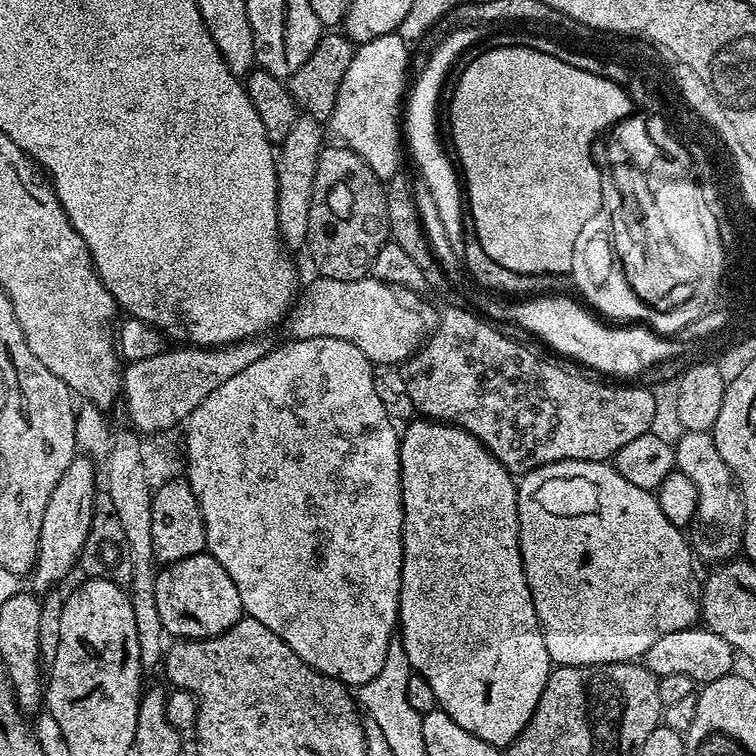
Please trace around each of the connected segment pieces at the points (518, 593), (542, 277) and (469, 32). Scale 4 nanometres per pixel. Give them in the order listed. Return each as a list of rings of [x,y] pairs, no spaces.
[[[416,418],[416,421],[414,421],[405,432],[403,429],[402,435],[400,436],[400,485],[402,486],[402,506],[404,507],[404,557],[402,558],[402,582],[400,583],[399,639],[404,641],[406,654],[412,663],[413,673],[422,678],[426,678],[430,682],[430,686],[434,686],[434,698],[436,699],[437,705],[439,705],[447,716],[454,718],[454,722],[458,722],[458,726],[462,726],[462,730],[470,730],[470,734],[474,734],[478,738],[482,738],[491,744],[507,746],[511,744],[518,733],[527,726],[528,720],[534,714],[534,710],[538,706],[538,698],[542,698],[542,690],[546,686],[548,675],[552,673],[554,667],[550,654],[546,650],[544,635],[542,634],[540,623],[536,617],[534,598],[530,594],[530,586],[526,582],[524,563],[522,562],[522,554],[520,553],[520,527],[518,526],[518,506],[516,505],[517,481],[514,479],[513,473],[507,472],[502,466],[502,462],[498,462],[498,458],[491,456],[486,450],[486,446],[482,446],[482,442],[478,442],[478,438],[474,438],[466,430],[455,428],[453,424],[442,424],[427,418]]]
[[[464,214],[461,218],[462,234],[465,236],[465,256],[462,259],[463,267],[481,284],[484,288],[489,288],[492,294],[505,292],[508,298],[531,298],[532,300],[543,300],[545,298],[559,298],[565,303],[579,307],[582,313],[590,314],[591,320],[606,324],[609,331],[616,329],[617,321],[613,318],[612,312],[604,312],[600,304],[592,304],[592,299],[588,297],[588,292],[580,288],[580,280],[576,280],[576,244],[580,240],[582,232],[576,232],[576,240],[572,240],[572,256],[568,260],[568,268],[559,268],[552,272],[524,272],[521,268],[508,268],[508,264],[500,264],[488,248],[484,248],[484,239],[480,236],[480,224],[470,214]]]
[[[479,27],[464,28],[457,34],[450,35],[427,57],[427,64],[419,74],[414,86],[409,87],[404,102],[404,136],[406,144],[410,146],[411,159],[442,158],[444,144],[440,142],[438,134],[438,100],[442,92],[442,84],[460,54],[476,43],[483,32]]]

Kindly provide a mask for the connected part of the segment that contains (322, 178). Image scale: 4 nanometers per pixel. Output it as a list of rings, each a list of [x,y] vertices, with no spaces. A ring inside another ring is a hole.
[[[325,146],[320,149],[318,166],[314,174],[314,194],[310,198],[310,222],[308,223],[308,243],[306,252],[312,255],[312,264],[325,280],[365,279],[372,271],[374,258],[378,258],[378,250],[389,243],[388,231],[388,194],[385,185],[366,166],[366,162],[354,150],[343,146]]]

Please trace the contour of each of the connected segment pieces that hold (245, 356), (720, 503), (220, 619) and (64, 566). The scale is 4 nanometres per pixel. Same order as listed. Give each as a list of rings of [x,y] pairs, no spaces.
[[[264,338],[240,340],[237,344],[225,344],[215,348],[176,346],[154,358],[131,361],[122,372],[122,404],[128,411],[128,420],[140,434],[164,434],[167,428],[187,421],[193,410],[222,382],[230,382],[234,374],[242,374],[246,366],[258,362],[270,351]]]
[[[685,431],[681,438],[675,441],[676,468],[694,482],[694,490],[698,490],[698,506],[696,507],[696,519],[687,529],[689,545],[697,561],[705,560],[708,566],[715,566],[721,562],[727,562],[741,551],[744,543],[744,503],[740,497],[740,489],[737,488],[732,472],[722,462],[722,454],[718,454],[718,446],[714,446],[714,440],[709,431]]]
[[[207,551],[161,567],[156,573],[156,596],[163,631],[176,640],[209,640],[211,636],[220,636],[224,632],[229,632],[234,625],[241,623],[245,615],[238,586],[234,586],[230,574],[226,574],[223,566]]]
[[[77,458],[66,466],[66,474],[58,478],[58,486],[54,486],[54,494],[50,494],[50,502],[46,506],[46,515],[42,517],[42,534],[38,542],[36,567],[30,573],[31,591],[45,594],[55,589],[68,576],[72,567],[76,568],[80,559],[80,551],[88,537],[92,525],[92,513],[98,503],[96,497],[96,470],[86,458]]]

